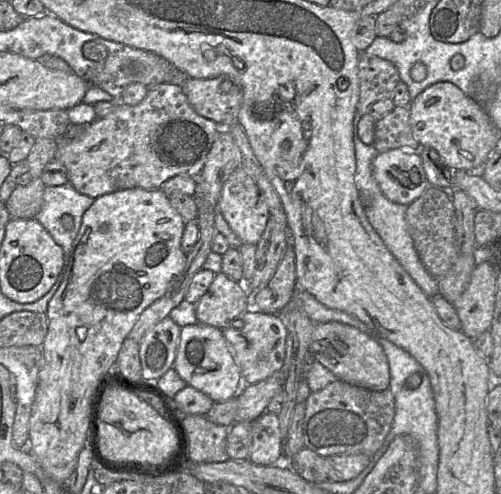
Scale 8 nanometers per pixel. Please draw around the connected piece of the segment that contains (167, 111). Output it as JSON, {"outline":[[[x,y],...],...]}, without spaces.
{"outline":[[[162,83],[148,88],[146,97],[139,104],[130,106],[121,102],[116,102],[114,109],[109,114],[97,118],[90,124],[86,125],[82,133],[76,135],[74,138],[58,139],[58,146],[54,160],[57,160],[66,168],[69,183],[79,193],[95,199],[108,193],[129,188],[159,189],[165,181],[176,175],[197,177],[200,174],[207,155],[221,127],[214,121],[204,118],[195,112],[179,84]]]}

